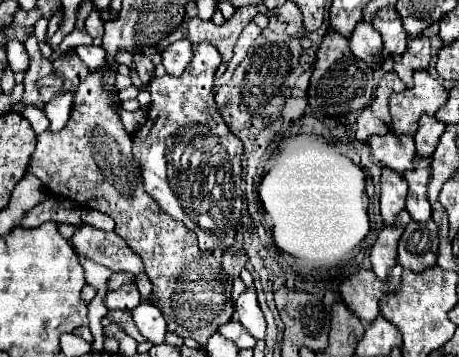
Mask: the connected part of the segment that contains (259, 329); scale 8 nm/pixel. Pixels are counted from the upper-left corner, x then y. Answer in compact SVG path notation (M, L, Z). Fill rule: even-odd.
M248 288L236 300L234 308L238 314L238 322L242 322L242 326L250 332L250 336L254 336L254 340L264 340L266 338L266 320L264 320L260 306L258 306L256 290Z

